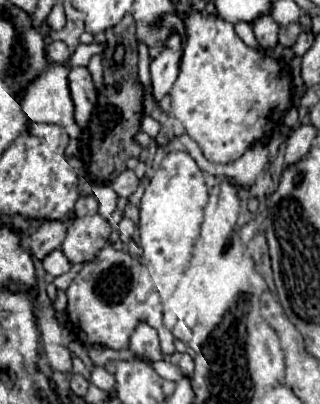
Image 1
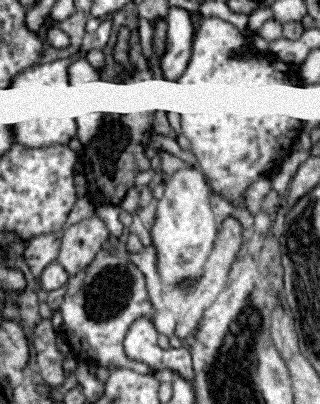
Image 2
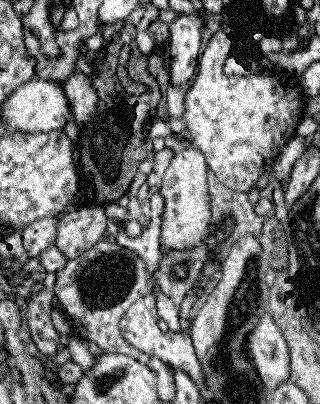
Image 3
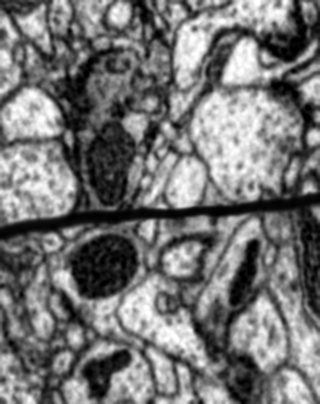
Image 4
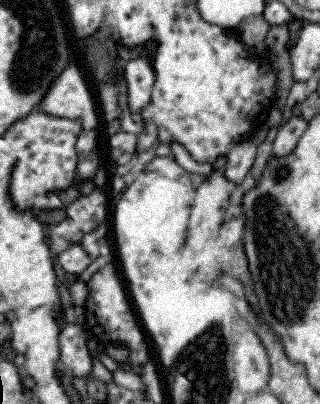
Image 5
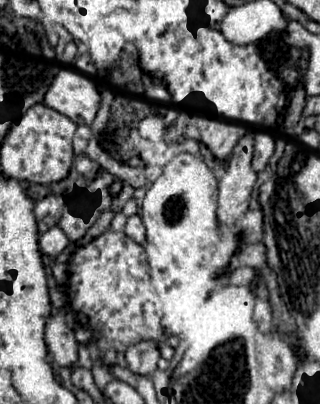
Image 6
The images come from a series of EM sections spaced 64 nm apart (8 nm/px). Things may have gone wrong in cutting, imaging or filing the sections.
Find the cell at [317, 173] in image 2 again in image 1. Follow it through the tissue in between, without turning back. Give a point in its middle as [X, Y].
[299, 146]

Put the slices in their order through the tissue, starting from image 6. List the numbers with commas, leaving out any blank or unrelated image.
6, 5, 1, 2, 3, 4

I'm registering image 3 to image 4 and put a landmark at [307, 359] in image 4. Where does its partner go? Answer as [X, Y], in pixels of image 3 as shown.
[308, 372]

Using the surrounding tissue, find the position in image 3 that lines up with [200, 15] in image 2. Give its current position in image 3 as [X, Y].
[201, 29]

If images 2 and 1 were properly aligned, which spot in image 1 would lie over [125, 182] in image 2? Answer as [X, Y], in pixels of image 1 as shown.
[118, 167]

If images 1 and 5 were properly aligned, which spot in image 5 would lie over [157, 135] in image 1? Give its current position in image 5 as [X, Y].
[140, 137]

